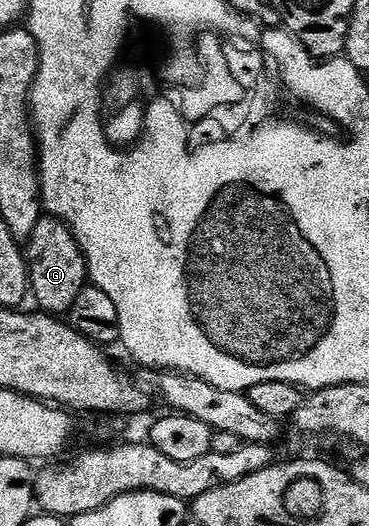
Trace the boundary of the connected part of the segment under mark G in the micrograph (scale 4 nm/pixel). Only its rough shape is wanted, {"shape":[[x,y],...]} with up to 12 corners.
{"shape":[[62,220],[25,240],[29,294],[65,316],[88,286],[86,258]]}

